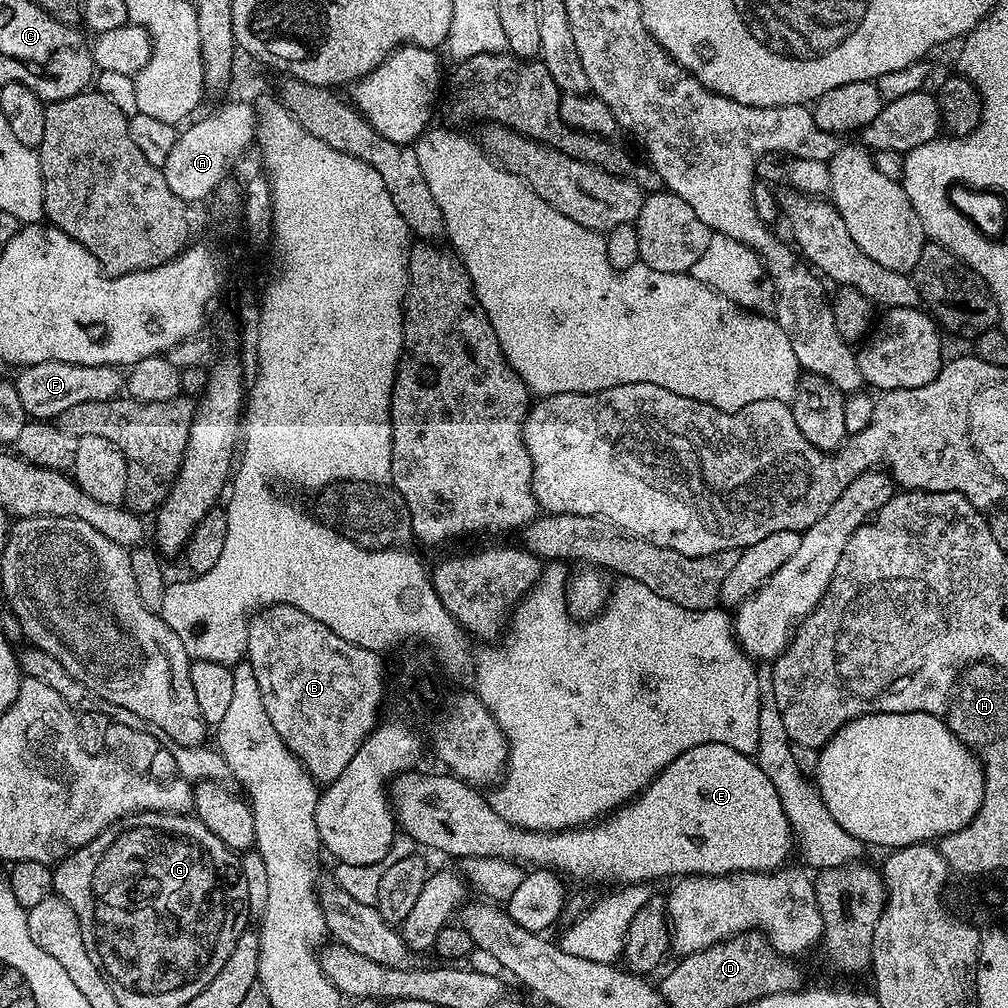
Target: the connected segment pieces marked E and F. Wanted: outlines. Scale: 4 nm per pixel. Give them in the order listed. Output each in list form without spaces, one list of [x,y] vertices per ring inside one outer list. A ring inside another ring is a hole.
[[[703,744],[694,746],[686,750],[674,762],[667,766],[653,778],[651,784],[640,793],[639,796],[628,801],[627,804],[620,805],[615,812],[587,825],[578,828],[566,828],[563,830],[545,830],[543,832],[530,832],[526,828],[518,828],[506,822],[494,810],[491,799],[484,796],[479,787],[467,784],[464,780],[451,774],[444,776],[423,776],[420,770],[402,772],[390,785],[390,799],[396,814],[396,823],[399,831],[403,835],[415,840],[417,845],[433,848],[436,852],[445,852],[448,856],[460,856],[459,858],[502,858],[513,861],[521,866],[531,866],[533,869],[552,869],[557,874],[565,877],[573,876],[576,880],[593,880],[600,884],[603,880],[613,880],[616,886],[631,886],[633,884],[643,884],[653,882],[652,880],[664,880],[667,876],[679,878],[682,876],[732,876],[736,872],[773,872],[776,868],[785,867],[789,863],[788,855],[794,852],[794,837],[792,827],[786,818],[786,810],[782,810],[782,802],[778,802],[778,793],[774,791],[774,785],[770,783],[770,778],[762,774],[762,770],[756,765],[755,759],[738,750],[734,750],[725,744]]]
[[[38,362],[21,367],[14,383],[24,412],[32,420],[55,421],[70,406],[82,406],[82,402],[114,400],[121,395],[126,376],[121,369],[110,366],[78,366],[70,362]]]

